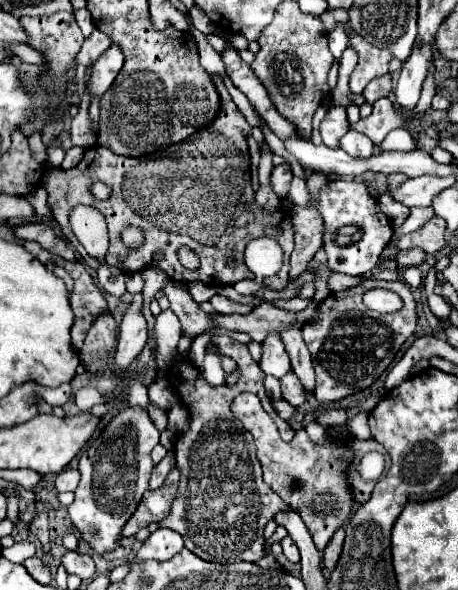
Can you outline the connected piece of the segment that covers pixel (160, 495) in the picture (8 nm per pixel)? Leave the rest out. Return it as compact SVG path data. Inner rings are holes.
M174 465L172 473L166 477L166 481L160 489L144 493L144 501L140 501L136 513L128 519L128 525L124 525L124 537L134 535L138 529L150 525L150 523L162 521L170 513L170 507L176 497L176 489L178 489L178 479L180 479L180 471Z

